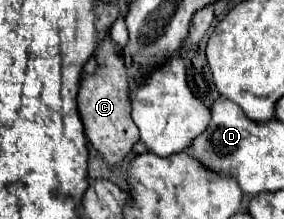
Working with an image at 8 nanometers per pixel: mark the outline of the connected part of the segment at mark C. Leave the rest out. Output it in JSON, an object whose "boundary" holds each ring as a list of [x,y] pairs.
{"boundary":[[[107,36],[95,56],[103,62],[103,68],[97,74],[85,74],[81,80],[77,104],[79,114],[87,132],[87,138],[91,146],[103,156],[103,162],[109,166],[115,166],[115,162],[123,162],[125,156],[131,152],[133,144],[139,142],[139,130],[131,120],[131,100],[129,100],[129,82],[127,82],[127,70],[123,64],[123,52],[117,44],[111,42]]]}

